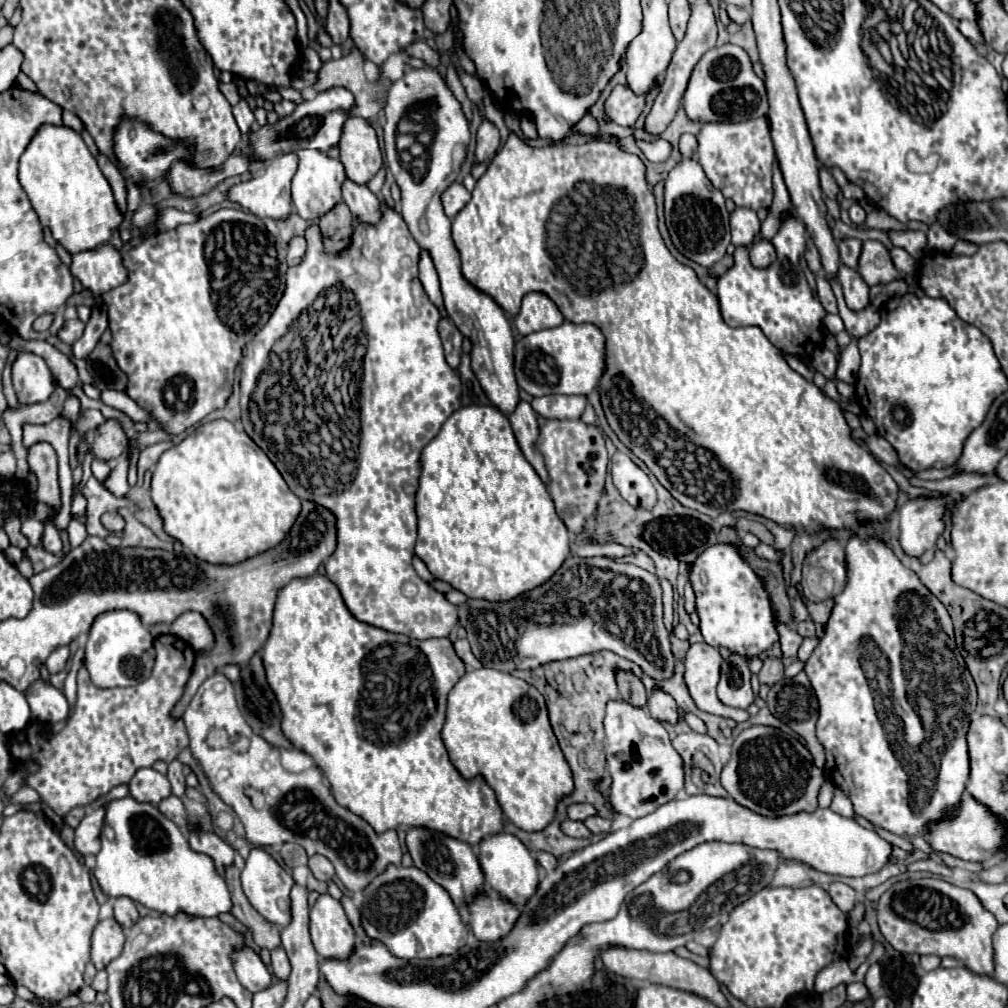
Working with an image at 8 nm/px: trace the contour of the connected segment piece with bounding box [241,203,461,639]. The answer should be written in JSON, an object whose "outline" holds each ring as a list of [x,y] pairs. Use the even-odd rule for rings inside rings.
{"outline":[[[381,203],[381,209],[383,217],[375,227],[355,219],[353,241],[349,249],[339,255],[323,253],[317,225],[307,229],[307,253],[303,263],[289,267],[287,289],[277,309],[273,311],[267,325],[255,335],[255,339],[243,347],[241,423],[245,433],[275,463],[289,489],[299,499],[309,499],[335,513],[337,549],[327,559],[325,569],[327,577],[341,591],[341,597],[351,615],[363,623],[391,633],[401,633],[413,639],[435,639],[449,637],[457,623],[457,607],[451,605],[439,591],[431,589],[423,579],[419,579],[411,567],[417,539],[415,493],[421,475],[421,449],[433,441],[433,437],[437,437],[447,417],[461,407],[461,379],[443,357],[443,347],[437,333],[439,311],[429,301],[421,281],[417,279],[417,261],[421,249],[417,241],[413,241],[409,229],[405,229],[403,217],[387,209],[385,203]],[[331,373],[341,377],[337,377],[337,381],[329,381]],[[283,391],[291,391],[291,407],[283,407]],[[267,405],[273,405],[273,411],[269,413],[271,421],[253,423],[251,415],[267,417]],[[405,581],[413,581],[419,587],[419,593],[413,599],[407,599],[401,593]]]}

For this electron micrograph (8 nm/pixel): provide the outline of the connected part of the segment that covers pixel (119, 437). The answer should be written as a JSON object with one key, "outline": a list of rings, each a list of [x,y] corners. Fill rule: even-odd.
{"outline":[[[109,419],[101,427],[97,427],[93,435],[93,447],[91,447],[95,459],[111,461],[121,457],[125,449],[127,449],[127,435],[117,421]]]}

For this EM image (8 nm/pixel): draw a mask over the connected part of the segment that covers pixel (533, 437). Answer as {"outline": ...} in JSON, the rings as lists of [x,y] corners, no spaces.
{"outline":[[[521,401],[517,405],[517,409],[509,415],[509,421],[511,421],[511,427],[515,431],[515,437],[517,437],[517,443],[525,455],[525,459],[533,465],[533,469],[537,471],[537,475],[543,479],[543,483],[549,483],[549,475],[547,475],[547,469],[545,469],[545,463],[543,463],[543,457],[541,453],[537,451],[537,435],[539,435],[539,425],[537,425],[537,413],[531,409],[529,403]]]}

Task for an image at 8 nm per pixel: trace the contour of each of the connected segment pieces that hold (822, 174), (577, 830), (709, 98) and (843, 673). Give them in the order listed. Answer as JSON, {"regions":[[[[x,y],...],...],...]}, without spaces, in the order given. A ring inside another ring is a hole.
{"regions":[[[[823,167],[823,169],[819,171],[819,181],[821,181],[821,191],[823,191],[823,195],[829,197],[829,199],[835,199],[837,193],[839,193],[839,187],[837,187],[833,175],[829,173],[829,169]]],[[[565,821],[563,825],[561,825],[561,829],[569,835],[569,837],[575,837],[575,839],[587,839],[587,837],[591,837],[593,833],[585,827],[585,823],[583,821]]],[[[737,45],[709,49],[695,65],[683,95],[683,109],[691,121],[705,123],[741,123],[757,117],[757,99],[761,97],[761,115],[767,115],[767,93],[763,79],[753,73],[749,55]]],[[[861,525],[857,529],[857,535],[853,535],[847,543],[847,587],[835,597],[835,607],[833,613],[825,625],[825,635],[819,639],[819,645],[811,653],[809,661],[805,663],[805,673],[811,681],[811,687],[819,699],[819,721],[817,721],[817,739],[825,747],[827,763],[825,763],[825,773],[829,775],[827,779],[839,787],[853,803],[853,809],[857,815],[867,819],[871,825],[881,827],[889,833],[901,835],[901,837],[925,837],[925,829],[933,825],[933,821],[941,821],[957,801],[961,801],[961,795],[965,791],[965,785],[969,781],[969,753],[967,753],[967,727],[969,727],[969,715],[975,711],[977,703],[977,691],[975,683],[967,671],[967,665],[963,657],[959,655],[955,647],[955,637],[953,637],[953,623],[951,617],[947,615],[947,609],[943,603],[921,585],[919,577],[907,569],[895,553],[885,547],[883,541],[873,539],[867,535],[869,525]]]]}

